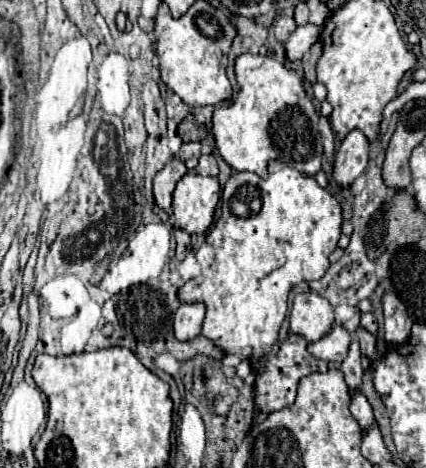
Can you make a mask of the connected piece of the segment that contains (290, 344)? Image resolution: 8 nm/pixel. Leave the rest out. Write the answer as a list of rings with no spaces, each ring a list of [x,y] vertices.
[[[289,335],[275,357],[271,357],[265,365],[265,371],[257,375],[255,379],[255,407],[265,413],[279,411],[293,403],[293,391],[297,389],[297,383],[303,375],[311,375],[313,371],[327,371],[327,363],[315,359],[311,353],[307,353],[307,341],[299,335]]]

